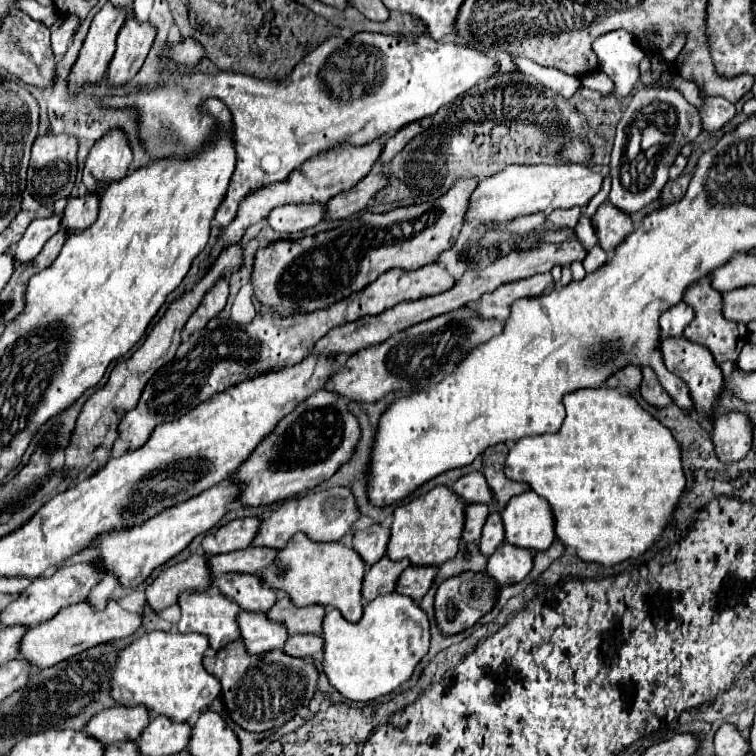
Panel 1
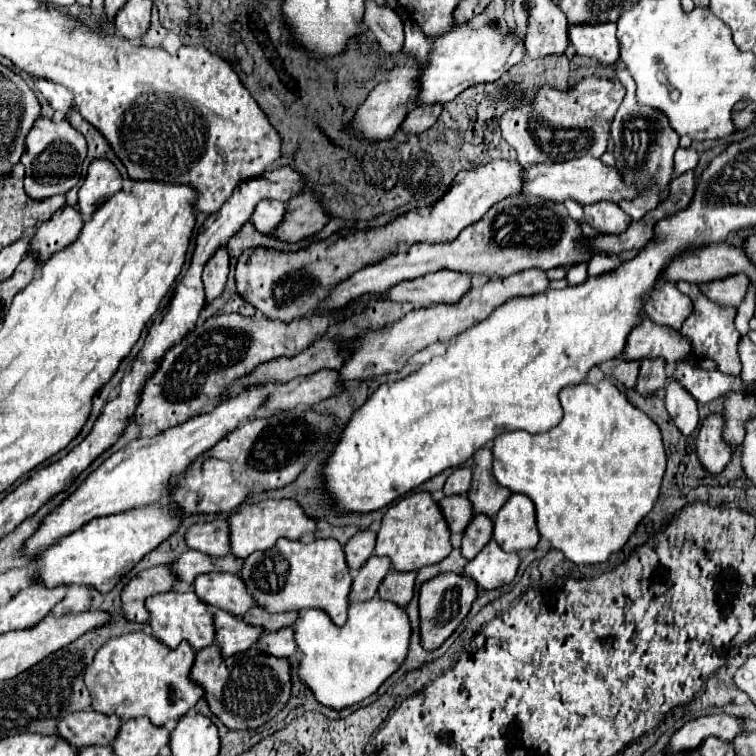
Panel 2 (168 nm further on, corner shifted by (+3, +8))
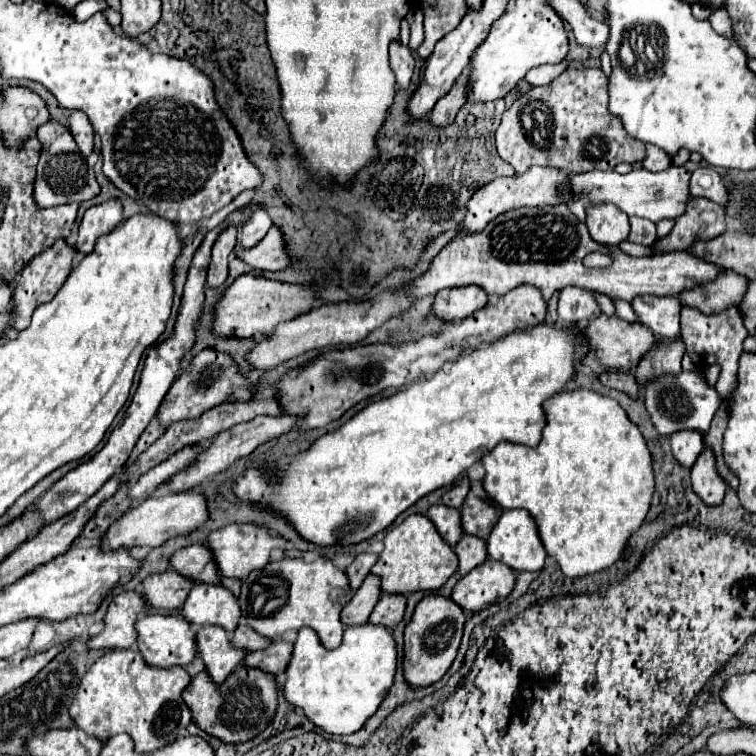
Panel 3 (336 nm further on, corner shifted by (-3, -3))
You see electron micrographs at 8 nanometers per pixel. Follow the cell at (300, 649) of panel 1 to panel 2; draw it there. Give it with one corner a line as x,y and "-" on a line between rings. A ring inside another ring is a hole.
282,628
278,632
264,632
258,642
256,648
262,654
270,654
270,656
278,656
278,658
290,658
296,652
294,646
294,636
292,636
292,628

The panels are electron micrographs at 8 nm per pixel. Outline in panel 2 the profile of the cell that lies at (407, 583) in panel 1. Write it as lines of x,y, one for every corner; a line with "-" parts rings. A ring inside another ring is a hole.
390,570
386,574
386,578
382,580
380,588
378,588
378,596
382,600
390,600
394,604
398,604
400,608
404,608
414,594
414,572
396,572

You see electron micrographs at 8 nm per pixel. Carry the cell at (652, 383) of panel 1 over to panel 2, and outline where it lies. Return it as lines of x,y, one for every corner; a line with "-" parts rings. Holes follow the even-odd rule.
654,358
654,360
642,360
640,362
640,376
636,390
642,396
654,394
658,388
662,388
668,380
666,374
666,360
664,358

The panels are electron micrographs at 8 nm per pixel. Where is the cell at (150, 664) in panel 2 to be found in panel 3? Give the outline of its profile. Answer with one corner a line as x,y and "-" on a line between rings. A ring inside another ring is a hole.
116,649
110,651
110,655
100,657
84,675
72,701
70,715
88,735
106,741
118,733
128,733
134,739
136,751
150,753
170,745
176,737
186,735
192,711
186,707
182,691
190,685
190,681
190,673
182,667
154,669
140,653

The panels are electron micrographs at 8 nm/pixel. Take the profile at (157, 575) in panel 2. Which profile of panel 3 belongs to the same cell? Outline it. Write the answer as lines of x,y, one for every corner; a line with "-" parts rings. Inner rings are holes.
124,591
114,597
104,617
106,629
100,635
90,639
92,649
100,647
114,647
114,649
128,649
136,641
134,623
140,613
148,609
148,599
138,591

